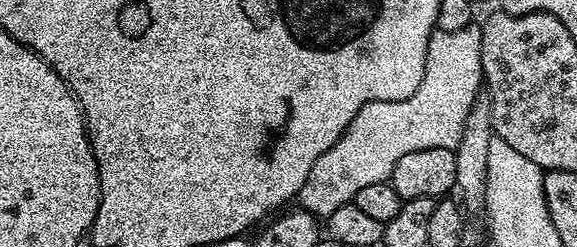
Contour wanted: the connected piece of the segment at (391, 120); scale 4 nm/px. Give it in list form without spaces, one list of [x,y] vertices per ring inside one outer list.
[[[474,22],[463,30],[434,31],[433,37],[427,42],[427,62],[423,82],[419,82],[419,90],[415,90],[415,94],[405,100],[367,102],[347,126],[339,142],[335,142],[335,146],[327,150],[327,154],[323,154],[323,158],[319,158],[315,166],[311,166],[311,174],[307,174],[307,182],[303,182],[301,187],[300,207],[312,216],[327,218],[332,212],[339,210],[339,206],[352,202],[359,190],[386,183],[392,177],[395,162],[399,162],[399,158],[415,150],[456,149],[464,132],[468,112],[479,99],[482,88],[481,24]]]

